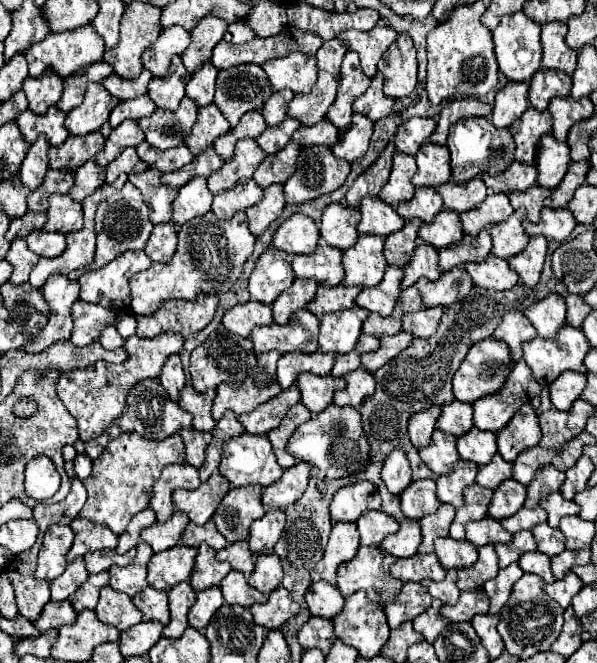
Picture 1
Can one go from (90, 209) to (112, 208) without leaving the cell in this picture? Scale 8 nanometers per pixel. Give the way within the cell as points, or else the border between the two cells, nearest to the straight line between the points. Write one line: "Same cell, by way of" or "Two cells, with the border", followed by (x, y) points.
Two cells, with the border (85, 269), (93, 262), (95, 256), (96, 233), (94, 224), (98, 204), (122, 190), (127, 181), (129, 181)

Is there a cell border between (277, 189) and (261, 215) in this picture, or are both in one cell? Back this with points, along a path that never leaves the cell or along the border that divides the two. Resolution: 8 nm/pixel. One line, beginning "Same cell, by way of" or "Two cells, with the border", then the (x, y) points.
Same cell, by way of (269, 202)

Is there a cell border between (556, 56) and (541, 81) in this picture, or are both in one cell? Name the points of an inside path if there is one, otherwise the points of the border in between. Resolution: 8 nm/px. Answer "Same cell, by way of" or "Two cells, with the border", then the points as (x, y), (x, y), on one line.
Two cells, with the border (541, 67), (549, 68), (553, 71), (562, 71), (566, 74), (571, 75)

